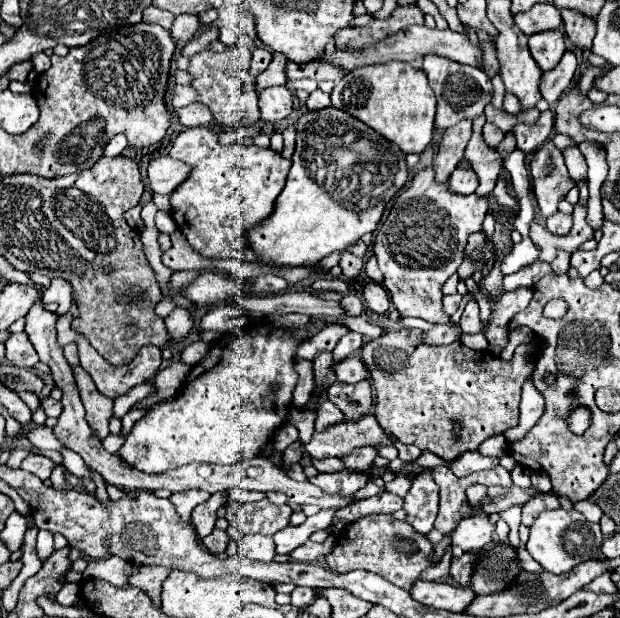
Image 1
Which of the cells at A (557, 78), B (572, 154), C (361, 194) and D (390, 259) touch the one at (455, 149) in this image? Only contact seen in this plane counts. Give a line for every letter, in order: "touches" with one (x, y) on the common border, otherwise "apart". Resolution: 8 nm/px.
A: apart
B: apart
C: apart
D: touches (434, 177)

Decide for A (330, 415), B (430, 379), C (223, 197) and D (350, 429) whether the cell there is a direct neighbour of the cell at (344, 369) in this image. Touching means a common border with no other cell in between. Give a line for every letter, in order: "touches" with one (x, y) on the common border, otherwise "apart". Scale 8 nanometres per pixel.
A: apart
B: touches (365, 365)
C: apart
D: apart

